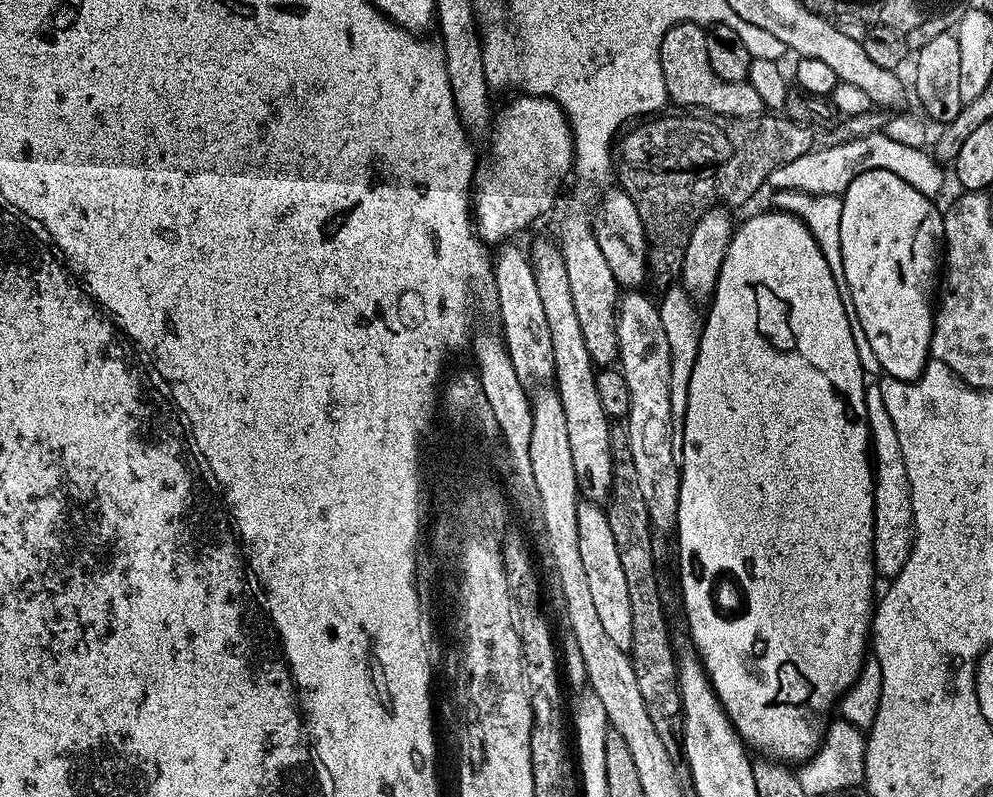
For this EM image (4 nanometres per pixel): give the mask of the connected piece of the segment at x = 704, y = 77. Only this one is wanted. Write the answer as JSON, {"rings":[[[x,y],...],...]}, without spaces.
{"rings":[[[685,22],[666,30],[666,38],[662,38],[660,47],[660,61],[669,101],[684,110],[703,110],[734,118],[761,115],[765,107],[762,98],[758,96],[758,90],[726,82],[718,78],[714,70],[710,70],[710,58],[706,58],[707,41],[705,29],[698,24]]]}

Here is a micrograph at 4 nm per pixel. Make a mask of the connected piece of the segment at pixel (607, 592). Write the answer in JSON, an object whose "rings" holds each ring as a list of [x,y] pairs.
{"rings":[[[580,502],[577,506],[577,522],[579,553],[599,621],[603,623],[607,636],[615,645],[625,650],[631,649],[630,598],[622,562],[618,558],[618,546],[614,546],[614,533],[610,531],[608,513],[599,503]]]}

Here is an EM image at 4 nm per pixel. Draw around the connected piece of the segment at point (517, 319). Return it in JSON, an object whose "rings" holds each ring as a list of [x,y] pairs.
{"rings":[[[514,242],[503,243],[497,249],[493,261],[492,286],[496,288],[502,339],[522,385],[525,388],[546,386],[554,380],[555,372],[554,349],[546,313],[529,255],[525,249],[523,252],[520,247],[510,243]]]}

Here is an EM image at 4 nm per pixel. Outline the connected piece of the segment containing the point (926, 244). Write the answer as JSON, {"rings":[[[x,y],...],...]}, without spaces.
{"rings":[[[882,169],[858,174],[842,193],[841,256],[850,308],[866,348],[868,343],[873,358],[884,367],[883,375],[894,380],[917,380],[932,350],[934,288],[932,292],[931,272],[935,268],[937,271],[944,242],[944,218],[941,209],[932,204],[935,203],[929,197],[914,190],[898,174]]]}

